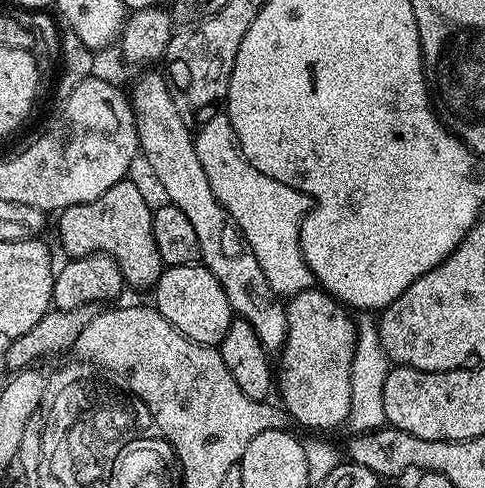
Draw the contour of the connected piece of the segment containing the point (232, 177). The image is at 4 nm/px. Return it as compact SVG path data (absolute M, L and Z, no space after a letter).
M222 110L210 115L214 114L194 136L196 158L200 158L200 166L204 166L208 186L212 186L212 194L216 194L220 206L228 210L242 237L252 246L256 262L260 262L260 270L264 270L264 278L268 278L268 286L272 286L275 294L289 298L303 292L315 283L300 250L300 226L312 201L306 193L284 186L284 182L276 182L276 178L268 178L268 174L252 167L237 146L229 116Z

